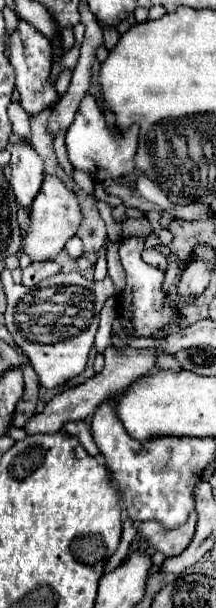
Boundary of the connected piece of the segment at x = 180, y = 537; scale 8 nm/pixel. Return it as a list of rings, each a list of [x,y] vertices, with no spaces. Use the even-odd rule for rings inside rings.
[[[195,513],[189,515],[187,523],[177,527],[177,529],[163,529],[157,521],[147,521],[147,523],[139,523],[137,525],[137,535],[141,541],[145,541],[153,551],[163,553],[165,557],[175,557],[179,553],[183,553],[189,545],[189,541],[193,539],[195,533]]]

